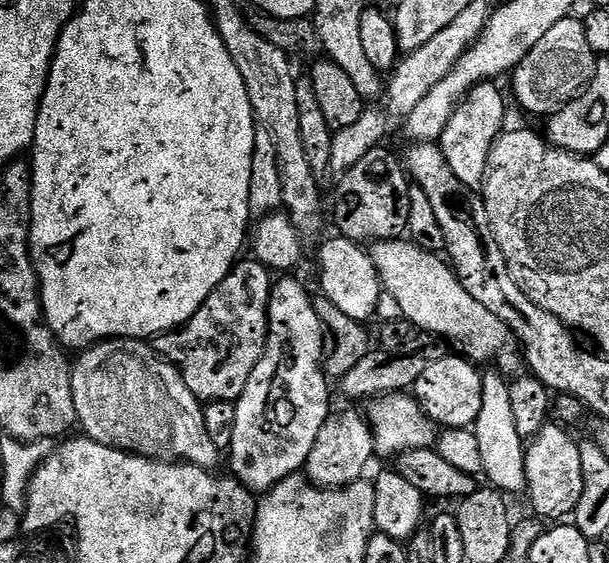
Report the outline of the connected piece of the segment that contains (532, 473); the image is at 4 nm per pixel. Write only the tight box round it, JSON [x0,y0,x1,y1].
[525,422,583,522]

